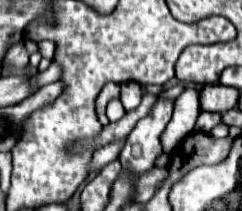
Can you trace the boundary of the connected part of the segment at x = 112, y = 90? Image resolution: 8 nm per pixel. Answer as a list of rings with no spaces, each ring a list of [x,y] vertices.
[[[106,83],[104,87],[102,87],[102,91],[98,93],[98,97],[96,97],[96,115],[98,115],[98,121],[102,123],[102,125],[108,125],[108,117],[106,117],[106,103],[110,101],[110,99],[114,99],[114,97],[118,97],[120,95],[120,85],[118,83]]]

